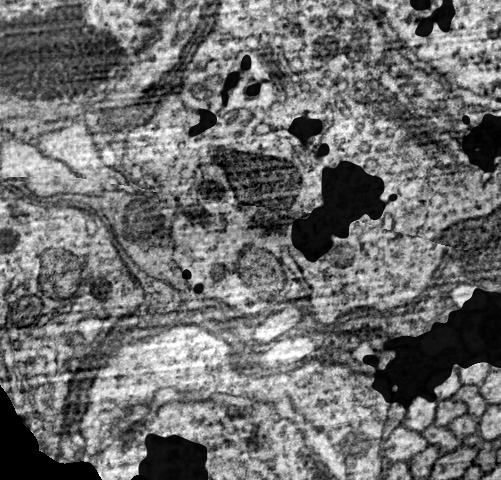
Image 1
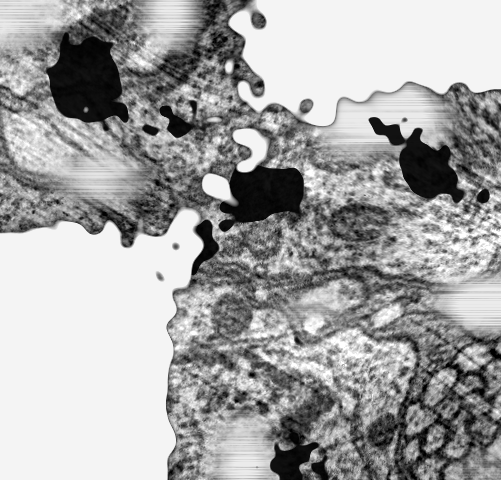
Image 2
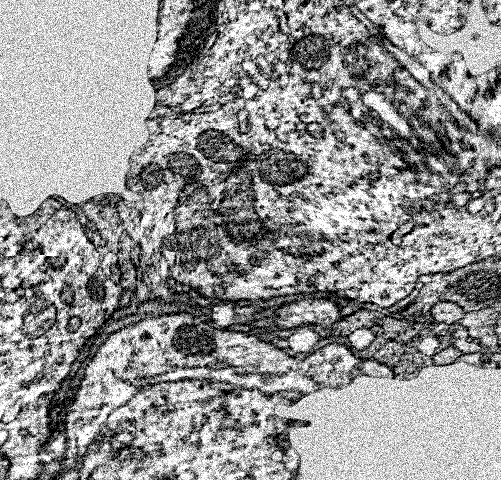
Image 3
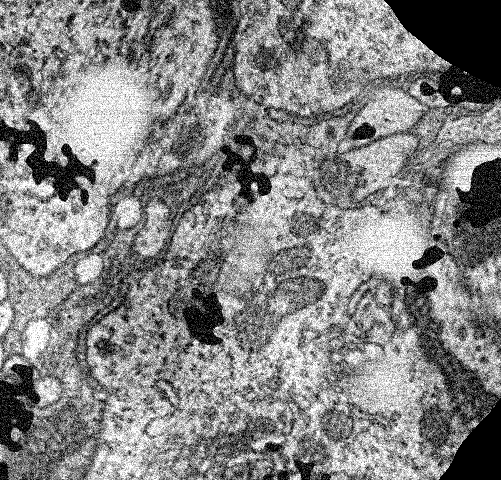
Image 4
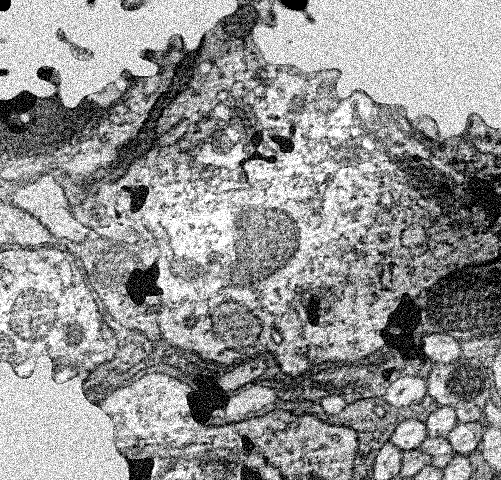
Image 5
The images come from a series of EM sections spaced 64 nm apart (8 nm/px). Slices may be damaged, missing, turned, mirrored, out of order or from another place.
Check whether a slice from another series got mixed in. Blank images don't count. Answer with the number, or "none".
none

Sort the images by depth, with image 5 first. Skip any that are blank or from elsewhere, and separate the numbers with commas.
5, 1, 4, 3, 2

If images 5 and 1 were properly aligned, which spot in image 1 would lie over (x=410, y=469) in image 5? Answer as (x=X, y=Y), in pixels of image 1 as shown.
(x=441, y=420)

